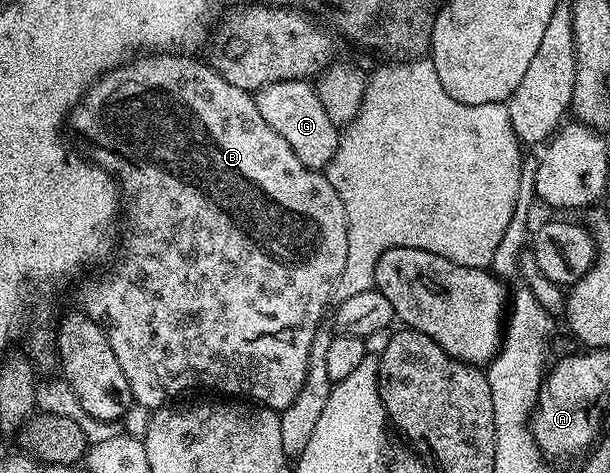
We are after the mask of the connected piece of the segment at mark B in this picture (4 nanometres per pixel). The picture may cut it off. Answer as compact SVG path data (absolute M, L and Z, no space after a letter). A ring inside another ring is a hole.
M151 51L146 55L136 56L134 59L126 63L119 64L109 73L104 73L90 89L87 90L82 102L71 110L69 118L70 128L75 128L81 136L87 141L92 141L95 145L100 145L103 149L108 149L111 153L116 153L123 160L123 170L117 173L117 184L121 190L122 196L125 198L125 217L127 213L127 230L123 233L123 245L127 248L127 254L120 259L115 265L115 270L108 275L104 281L95 281L92 285L87 285L79 293L79 301L82 312L88 317L94 319L105 331L105 335L109 339L109 347L113 347L113 355L117 355L117 363L121 363L121 371L125 371L125 379L129 379L129 391L131 392L131 400L136 406L144 405L147 411L154 411L170 402L178 393L183 393L186 389L216 389L219 395L235 395L231 393L240 393L240 398L250 399L252 402L258 403L262 408L273 409L276 411L284 411L299 397L299 392L303 389L303 384L307 381L307 364L311 361L311 345L316 344L315 332L324 324L323 312L326 311L327 305L332 304L331 292L337 283L337 275L341 275L341 267L345 267L345 251L347 250L347 220L345 219L345 207L341 203L341 199L337 195L337 191L328 183L326 176L318 169L310 169L305 167L305 163L301 163L301 159L297 159L297 155L293 151L293 147L289 147L289 143L285 143L285 139L281 139L281 135L277 135L277 131L273 131L273 127L269 127L269 123L265 123L265 119L261 119L261 111L257 111L257 103L254 96L248 90L241 87L233 87L233 83L229 83L222 75L215 72L210 64L202 65L199 61L193 61L189 55L180 55L175 51Z

